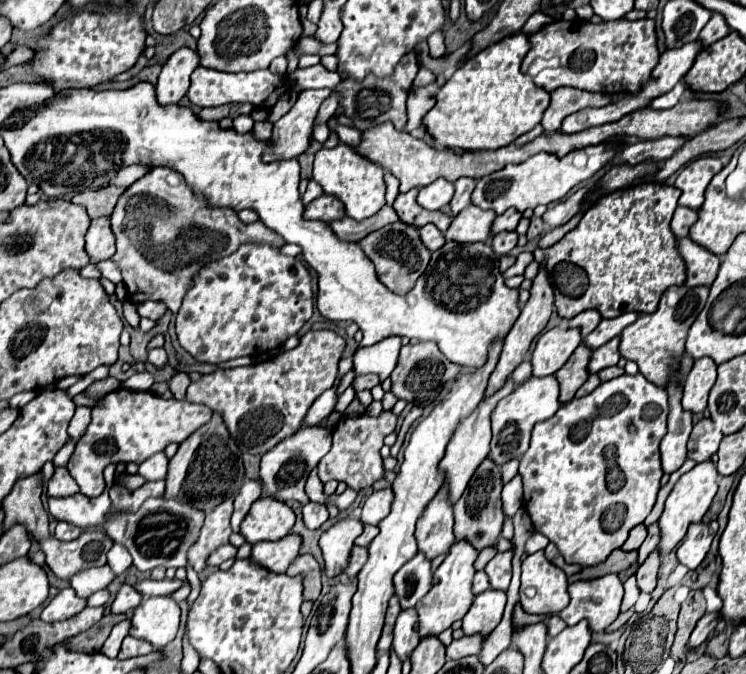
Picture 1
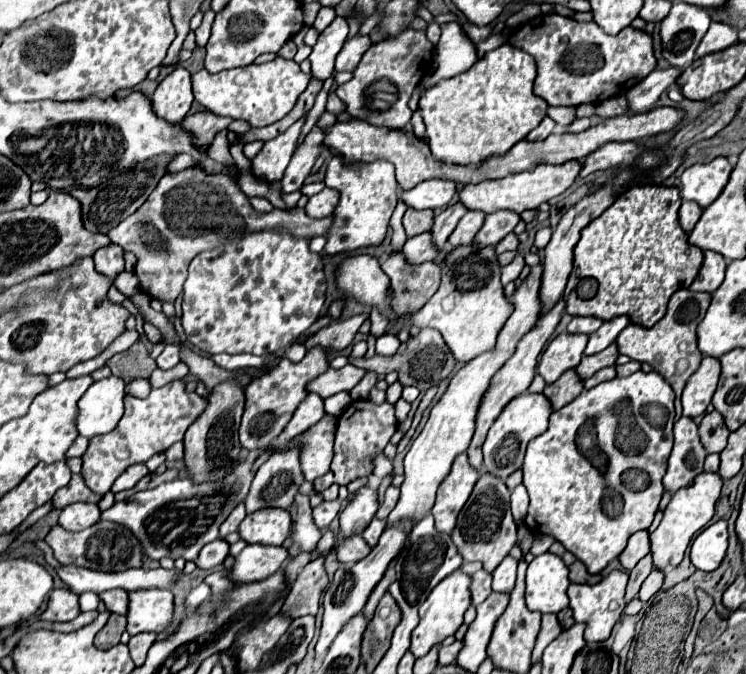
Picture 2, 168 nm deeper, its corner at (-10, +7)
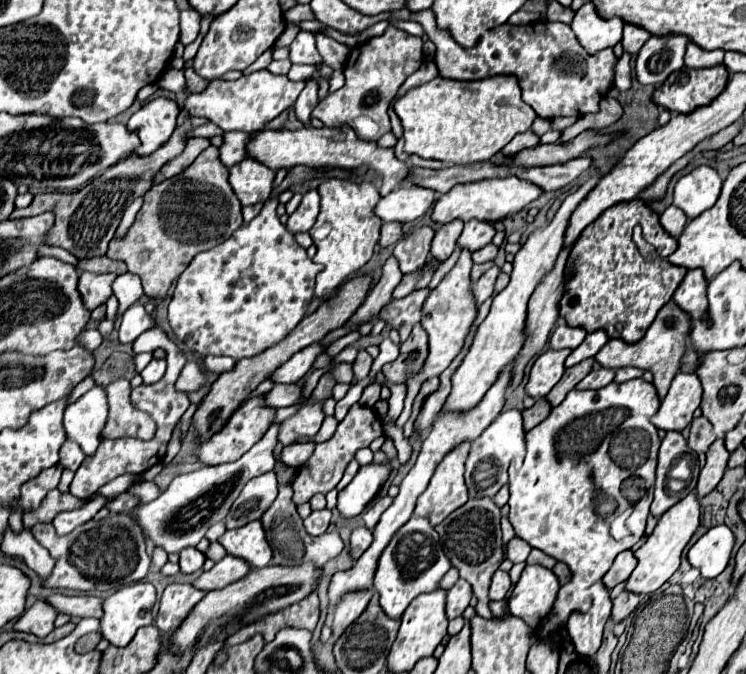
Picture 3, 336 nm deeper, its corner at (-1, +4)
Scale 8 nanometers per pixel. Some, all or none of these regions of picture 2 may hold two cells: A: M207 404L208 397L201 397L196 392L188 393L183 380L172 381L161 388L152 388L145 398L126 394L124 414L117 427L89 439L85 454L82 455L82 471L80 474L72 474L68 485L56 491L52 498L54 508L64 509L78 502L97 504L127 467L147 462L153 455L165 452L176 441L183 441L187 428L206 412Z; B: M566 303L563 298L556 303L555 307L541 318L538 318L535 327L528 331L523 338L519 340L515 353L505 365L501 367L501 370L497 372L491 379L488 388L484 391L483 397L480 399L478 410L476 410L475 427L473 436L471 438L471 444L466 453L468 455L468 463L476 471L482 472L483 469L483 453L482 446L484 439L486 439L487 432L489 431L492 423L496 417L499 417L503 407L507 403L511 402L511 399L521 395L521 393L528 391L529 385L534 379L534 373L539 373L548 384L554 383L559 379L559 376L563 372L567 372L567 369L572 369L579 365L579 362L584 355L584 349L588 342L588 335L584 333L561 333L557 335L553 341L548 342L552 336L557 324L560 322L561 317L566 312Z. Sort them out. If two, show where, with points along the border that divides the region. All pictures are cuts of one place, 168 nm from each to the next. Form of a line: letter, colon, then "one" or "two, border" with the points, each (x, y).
A: two, border (80, 473), (85, 484), (100, 497)
B: two, border (548, 342), (539, 354), (535, 365), (536, 372)

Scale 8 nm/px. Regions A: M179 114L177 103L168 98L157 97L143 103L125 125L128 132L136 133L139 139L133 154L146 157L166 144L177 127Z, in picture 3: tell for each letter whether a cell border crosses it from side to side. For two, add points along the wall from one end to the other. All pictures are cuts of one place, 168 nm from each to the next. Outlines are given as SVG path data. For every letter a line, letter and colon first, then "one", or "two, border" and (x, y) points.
A: one

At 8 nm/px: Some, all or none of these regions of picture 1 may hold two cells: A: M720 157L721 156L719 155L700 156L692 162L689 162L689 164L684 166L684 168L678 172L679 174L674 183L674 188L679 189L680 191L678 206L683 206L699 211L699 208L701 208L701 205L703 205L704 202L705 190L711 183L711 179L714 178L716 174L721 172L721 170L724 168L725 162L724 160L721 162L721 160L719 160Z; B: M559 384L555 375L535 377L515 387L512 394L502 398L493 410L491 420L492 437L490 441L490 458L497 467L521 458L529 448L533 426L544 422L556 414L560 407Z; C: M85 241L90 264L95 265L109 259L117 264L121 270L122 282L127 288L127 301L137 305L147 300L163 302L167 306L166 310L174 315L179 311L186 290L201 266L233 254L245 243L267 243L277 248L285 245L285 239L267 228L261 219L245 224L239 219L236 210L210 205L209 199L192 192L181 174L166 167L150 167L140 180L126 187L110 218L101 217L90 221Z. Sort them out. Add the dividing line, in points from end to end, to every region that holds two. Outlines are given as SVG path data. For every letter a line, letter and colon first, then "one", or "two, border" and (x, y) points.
A: one
B: one
C: two, border (110, 218), (109, 224), (115, 244), (115, 251), (111, 258)

